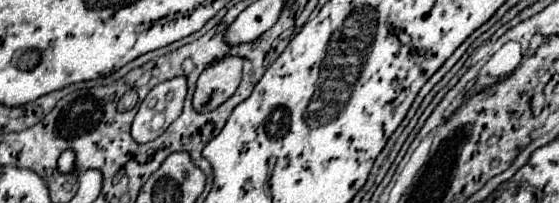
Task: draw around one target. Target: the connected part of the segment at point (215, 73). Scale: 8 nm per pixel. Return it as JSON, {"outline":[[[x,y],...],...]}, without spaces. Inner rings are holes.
{"outline":[[[224,56],[208,64],[198,76],[194,90],[194,110],[210,112],[218,108],[226,98],[234,94],[242,78],[242,58],[240,56]]]}

